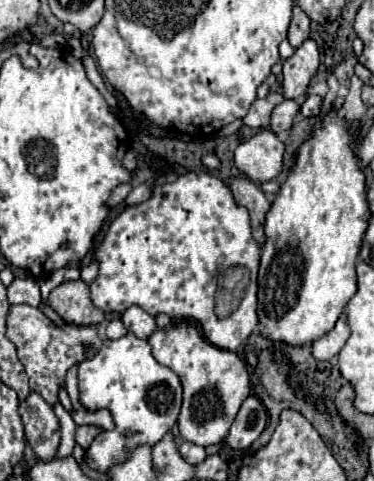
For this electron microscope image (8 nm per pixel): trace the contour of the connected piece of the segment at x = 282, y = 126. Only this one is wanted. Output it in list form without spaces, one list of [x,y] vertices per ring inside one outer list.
[[[285,99],[281,105],[277,105],[277,107],[273,109],[271,129],[273,129],[273,131],[279,131],[279,133],[289,131],[297,113],[299,113],[299,103],[293,101],[293,99]]]

